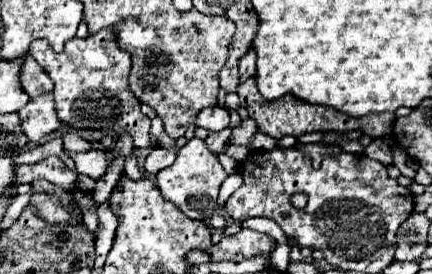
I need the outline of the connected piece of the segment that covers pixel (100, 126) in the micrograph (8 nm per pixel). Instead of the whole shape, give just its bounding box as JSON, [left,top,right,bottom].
[31,30,151,148]

